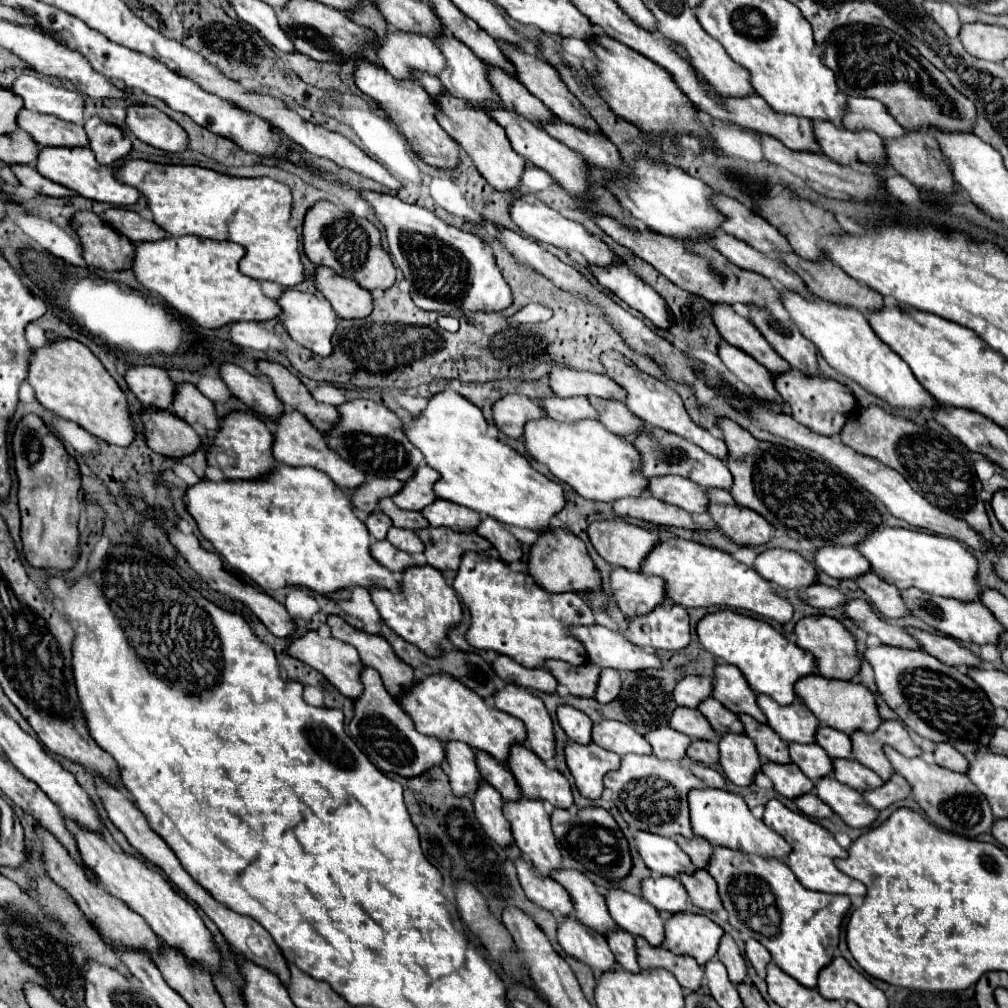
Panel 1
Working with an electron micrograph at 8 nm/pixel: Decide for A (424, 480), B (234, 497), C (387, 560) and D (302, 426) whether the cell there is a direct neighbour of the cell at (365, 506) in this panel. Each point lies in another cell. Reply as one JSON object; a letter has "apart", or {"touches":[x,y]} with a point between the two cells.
{"A":{"touches":[399,491]},"B":{"touches":[354,507]},"C":"apart","D":{"touches":[359,486]}}

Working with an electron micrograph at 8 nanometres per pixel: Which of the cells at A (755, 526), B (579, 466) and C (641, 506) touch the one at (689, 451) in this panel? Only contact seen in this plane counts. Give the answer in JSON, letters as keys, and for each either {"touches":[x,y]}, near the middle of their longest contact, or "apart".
{"A":{"touches":[718,488]},"B":{"touches":[639,461]},"C":"apart"}

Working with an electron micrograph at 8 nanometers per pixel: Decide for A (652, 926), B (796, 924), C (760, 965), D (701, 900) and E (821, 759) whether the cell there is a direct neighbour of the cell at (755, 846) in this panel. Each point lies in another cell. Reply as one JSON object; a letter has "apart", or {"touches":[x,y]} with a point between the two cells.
{"A":"apart","B":{"touches":[750,853]},"C":"apart","D":"apart","E":"apart"}

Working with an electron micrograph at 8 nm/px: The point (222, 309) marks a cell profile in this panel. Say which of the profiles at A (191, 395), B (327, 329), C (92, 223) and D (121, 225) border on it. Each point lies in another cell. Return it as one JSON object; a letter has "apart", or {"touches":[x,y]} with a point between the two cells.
{"A":"apart","B":{"touches":[280,306]},"C":{"touches":[133,256]},"D":{"touches":[153,241]}}

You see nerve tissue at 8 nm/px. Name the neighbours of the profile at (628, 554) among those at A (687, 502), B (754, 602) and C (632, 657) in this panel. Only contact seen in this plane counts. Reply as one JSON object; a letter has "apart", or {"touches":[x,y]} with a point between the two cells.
{"A":"apart","B":{"touches":[647,556]},"C":"apart"}

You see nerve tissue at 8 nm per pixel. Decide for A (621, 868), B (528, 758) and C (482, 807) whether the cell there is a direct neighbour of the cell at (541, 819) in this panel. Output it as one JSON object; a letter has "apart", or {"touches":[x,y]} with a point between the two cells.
{"A":{"touches":[554,835]},"B":{"touches":[531,799]},"C":{"touches":[508,822]}}

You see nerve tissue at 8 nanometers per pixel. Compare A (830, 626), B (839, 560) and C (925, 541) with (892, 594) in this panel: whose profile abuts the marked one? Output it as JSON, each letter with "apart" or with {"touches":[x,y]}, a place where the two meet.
{"A":"apart","B":{"touches":[862,575]},"C":{"touches":[885,580]}}

